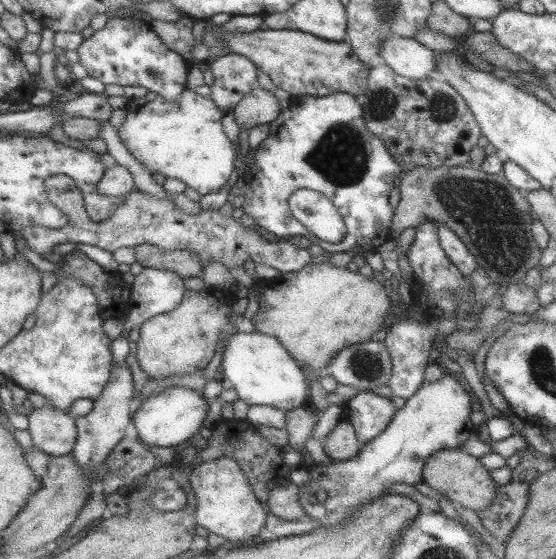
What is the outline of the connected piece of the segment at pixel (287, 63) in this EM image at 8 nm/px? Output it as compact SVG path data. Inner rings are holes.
M204 19L204 31L213 32L216 42L229 48L230 53L247 58L263 74L267 74L274 88L279 88L292 98L303 96L327 96L332 93L347 93L358 96L367 90L369 70L359 62L357 55L346 40L331 42L301 33L297 29L257 29L250 33L222 31L221 26Z

